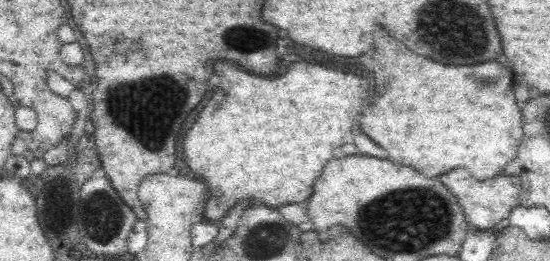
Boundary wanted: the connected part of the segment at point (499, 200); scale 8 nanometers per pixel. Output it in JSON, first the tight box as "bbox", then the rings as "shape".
{"bbox":[438,168,520,230],"shape":[[[456,168],[450,170],[442,176],[438,176],[438,180],[456,196],[456,201],[462,206],[462,213],[464,213],[464,221],[470,227],[478,230],[486,230],[504,220],[510,210],[519,206],[520,194],[520,179],[506,174],[496,175],[494,178],[479,181],[471,174],[466,178],[466,170],[464,168]]]}

